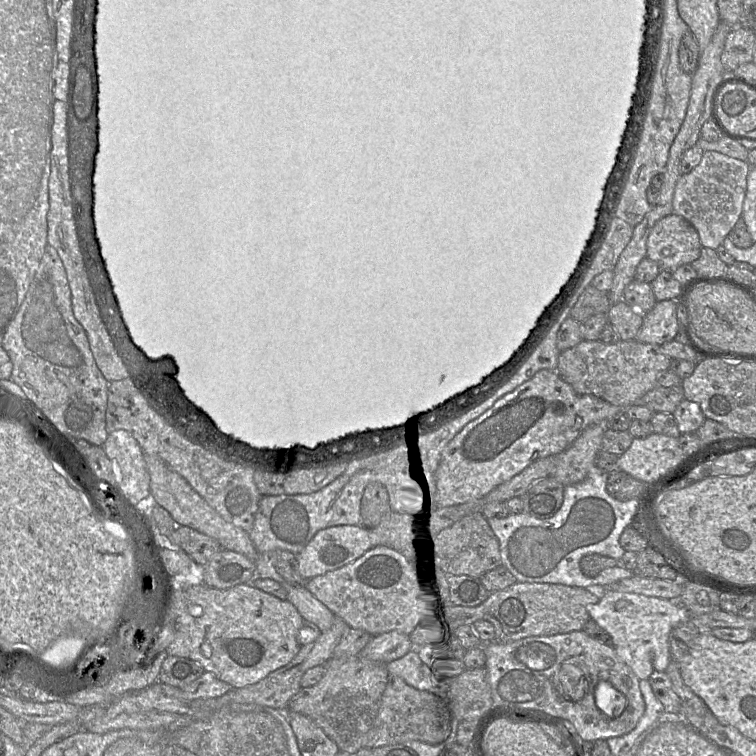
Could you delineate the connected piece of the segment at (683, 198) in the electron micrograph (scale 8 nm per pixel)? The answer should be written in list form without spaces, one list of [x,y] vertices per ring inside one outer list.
[[[705,151],[700,163],[689,173],[679,177],[672,201],[673,214],[682,216],[696,229],[703,247],[716,250],[741,217],[750,168],[751,165],[747,161],[738,160],[716,151]]]

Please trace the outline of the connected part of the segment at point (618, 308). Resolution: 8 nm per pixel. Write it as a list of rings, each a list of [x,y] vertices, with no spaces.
[[[623,300],[613,303],[606,317],[609,324],[615,328],[621,341],[636,340],[644,319],[643,314]]]

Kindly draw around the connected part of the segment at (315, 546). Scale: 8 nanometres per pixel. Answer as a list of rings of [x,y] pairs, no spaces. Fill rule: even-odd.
[[[342,525],[322,529],[297,554],[298,572],[304,580],[325,575],[354,562],[373,547],[370,530],[362,526]]]

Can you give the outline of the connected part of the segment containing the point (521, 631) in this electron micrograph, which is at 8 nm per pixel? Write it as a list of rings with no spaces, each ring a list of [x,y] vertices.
[[[516,582],[504,590],[492,592],[478,606],[463,607],[443,603],[432,605],[430,617],[435,626],[435,635],[453,633],[461,626],[472,625],[479,620],[490,622],[495,629],[495,640],[506,644],[533,636],[551,636],[573,631],[582,631],[590,620],[587,605],[595,604],[599,598],[585,588],[549,583]]]

